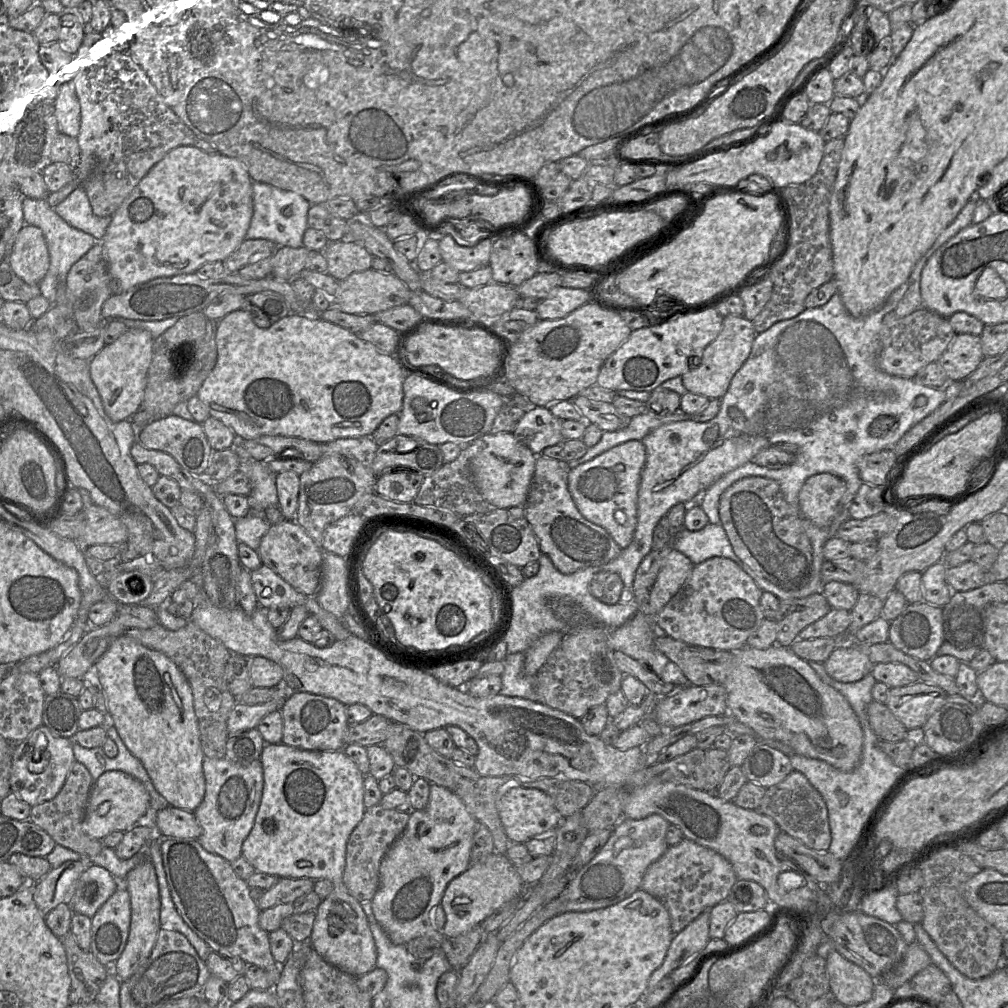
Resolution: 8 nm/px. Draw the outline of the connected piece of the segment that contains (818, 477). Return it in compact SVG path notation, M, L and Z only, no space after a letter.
M820 473L809 477L799 495L799 511L817 527L828 527L839 513L840 501L846 492L841 478Z

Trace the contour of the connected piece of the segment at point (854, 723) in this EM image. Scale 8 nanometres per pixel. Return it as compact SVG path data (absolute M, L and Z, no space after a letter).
M773 645L767 649L760 650L745 646L744 648L735 651L734 669L721 685L726 688L728 713L739 722L753 729L757 737L760 739L779 741L788 746L795 754L822 760L841 771L852 771L859 764L863 747L863 730L857 715L853 711L847 699L836 689L822 682L808 663L795 655L789 647Z

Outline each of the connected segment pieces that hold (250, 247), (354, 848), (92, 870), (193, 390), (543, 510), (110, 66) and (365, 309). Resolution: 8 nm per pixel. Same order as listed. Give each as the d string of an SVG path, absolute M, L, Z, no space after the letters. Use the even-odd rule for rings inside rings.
M246 238L241 245L222 262L228 272L236 273L242 266L248 263L272 256L276 248L277 245L271 240Z
M380 804L366 809L361 822L349 837L343 881L348 892L358 901L372 900L379 886L379 869L382 858L390 846L404 832L410 812L383 808Z
M88 863L78 880L70 907L74 913L83 914L92 919L120 885L122 885L121 882L108 870Z
M202 311L183 316L161 335L154 338L153 356L147 372L144 399L141 408L149 412L155 420L172 415L173 409L180 403L186 403L196 396L201 385L213 369L217 360L215 334L217 321L208 318ZM186 344L188 366L175 377L173 359L178 356L179 346Z
M542 454L537 456L529 493L523 506L541 553L547 555L555 568L563 574L607 564L617 558L622 550L604 528L586 520L577 509L568 489L570 470L565 460L546 458Z
M95 38L95 41L89 51L80 59L78 71L74 79L74 86L80 104L79 132L74 138L78 143L79 150L84 155L90 155L95 160L95 169L87 180L81 184L89 199L93 213L100 217L112 216L119 208L122 202L131 194L140 180L149 172L149 170L159 162L170 150L178 146L195 146L207 153L219 153L210 145L209 142L199 138L195 133L183 123L183 121L167 106L163 97L158 93L147 74L134 61L128 53L117 53L110 46L108 40Z
M372 268L355 272L338 281L333 305L348 314L375 315L393 307L408 304L410 290L393 272L382 273Z

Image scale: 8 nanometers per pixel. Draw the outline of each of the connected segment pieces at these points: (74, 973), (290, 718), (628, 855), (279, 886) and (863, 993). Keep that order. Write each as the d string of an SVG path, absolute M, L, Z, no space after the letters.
M72 931L62 938L62 942L71 979L70 1004L94 1002L102 984L112 972L111 966L103 965L91 951L81 949Z
M288 693L280 712L283 717L282 744L306 751L338 751L346 746L349 725L346 707L338 700L310 694Z
M652 814L640 820L622 817L597 855L570 875L565 889L558 896L564 904L564 912L584 912L606 908L639 890L647 868L669 848L666 842L669 824L658 814Z
M279 878L278 882L266 890L257 905L266 910L278 904L293 903L299 897L309 893L314 888L314 881L309 878Z
M837 950L828 956L826 962L834 999L844 1006L857 1007L872 998L875 979L863 968L847 960Z

